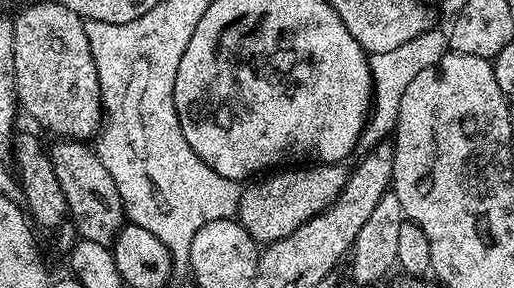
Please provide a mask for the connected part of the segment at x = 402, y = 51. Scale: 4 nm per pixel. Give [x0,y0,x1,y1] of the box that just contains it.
[361,27,448,143]

